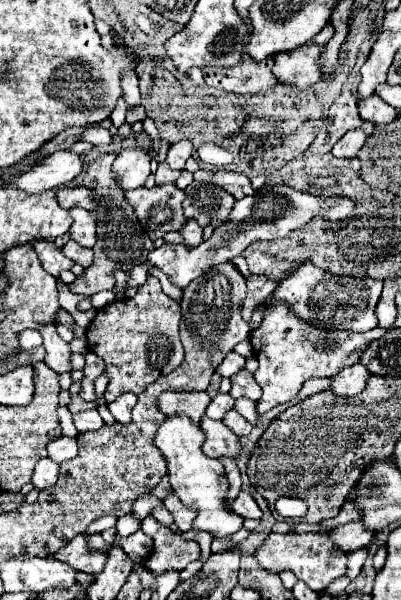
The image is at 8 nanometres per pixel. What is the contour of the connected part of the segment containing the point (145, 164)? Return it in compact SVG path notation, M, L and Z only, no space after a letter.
M128 148L118 154L112 166L114 180L118 182L118 188L124 192L142 188L148 174L150 174L150 158L144 148Z

